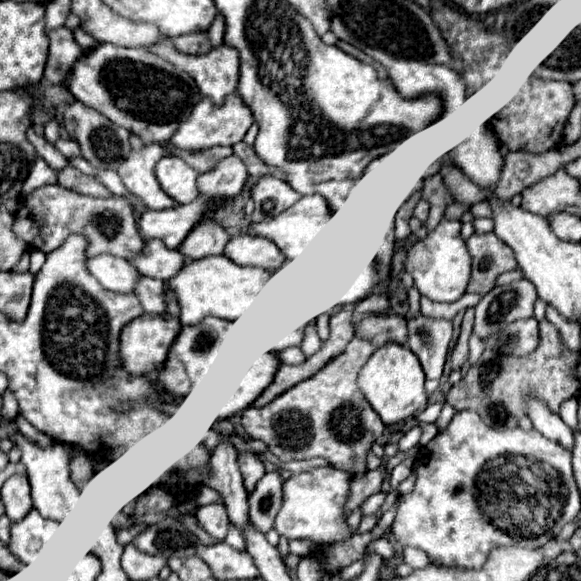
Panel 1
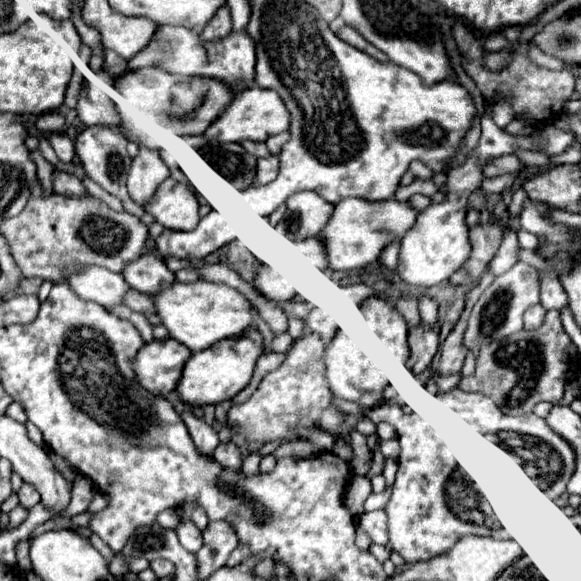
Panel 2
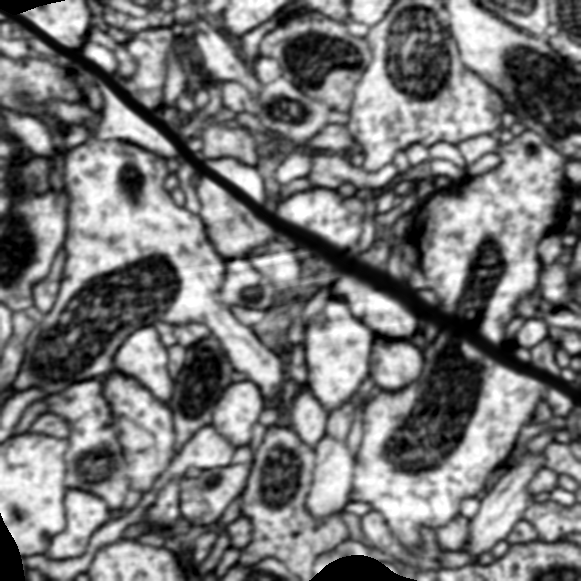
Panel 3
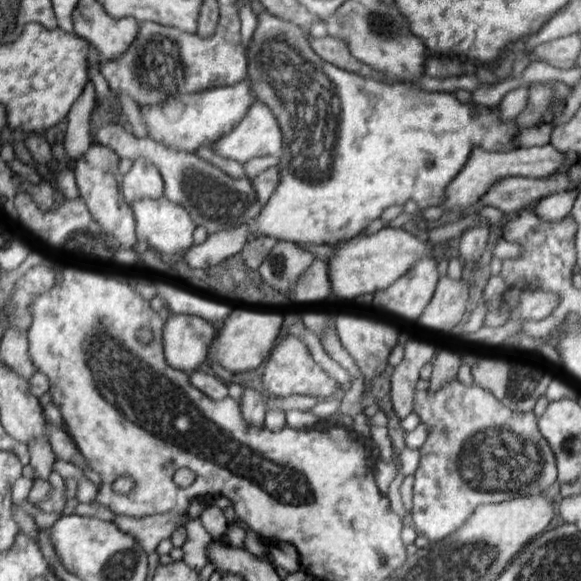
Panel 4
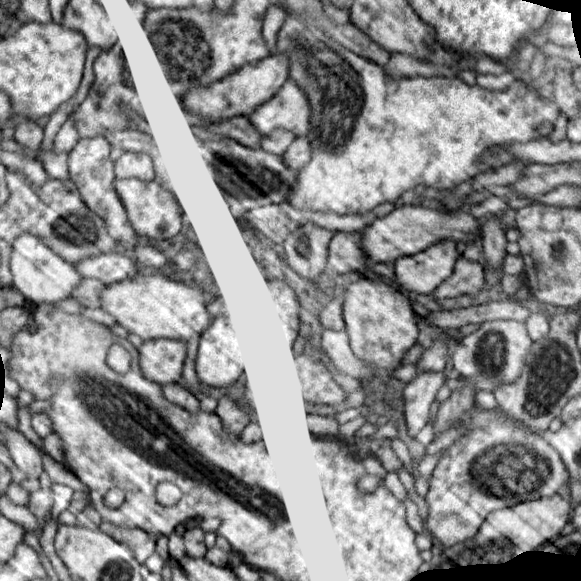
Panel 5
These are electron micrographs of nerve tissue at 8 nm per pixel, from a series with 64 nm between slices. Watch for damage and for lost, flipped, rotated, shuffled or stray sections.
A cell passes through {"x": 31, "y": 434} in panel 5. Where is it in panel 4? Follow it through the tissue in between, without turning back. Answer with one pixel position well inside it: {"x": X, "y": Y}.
{"x": 64, "y": 448}

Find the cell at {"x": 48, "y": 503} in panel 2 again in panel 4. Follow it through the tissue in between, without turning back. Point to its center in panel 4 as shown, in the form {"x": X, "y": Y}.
{"x": 21, "y": 413}

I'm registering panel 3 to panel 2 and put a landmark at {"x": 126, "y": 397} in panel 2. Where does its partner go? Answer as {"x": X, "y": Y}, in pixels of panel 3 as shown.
{"x": 434, "y": 398}

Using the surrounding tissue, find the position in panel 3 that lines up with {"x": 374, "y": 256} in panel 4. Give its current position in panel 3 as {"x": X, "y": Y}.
{"x": 222, "y": 202}

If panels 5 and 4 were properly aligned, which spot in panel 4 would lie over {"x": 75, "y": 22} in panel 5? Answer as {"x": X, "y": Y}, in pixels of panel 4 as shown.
{"x": 79, "y": 26}

